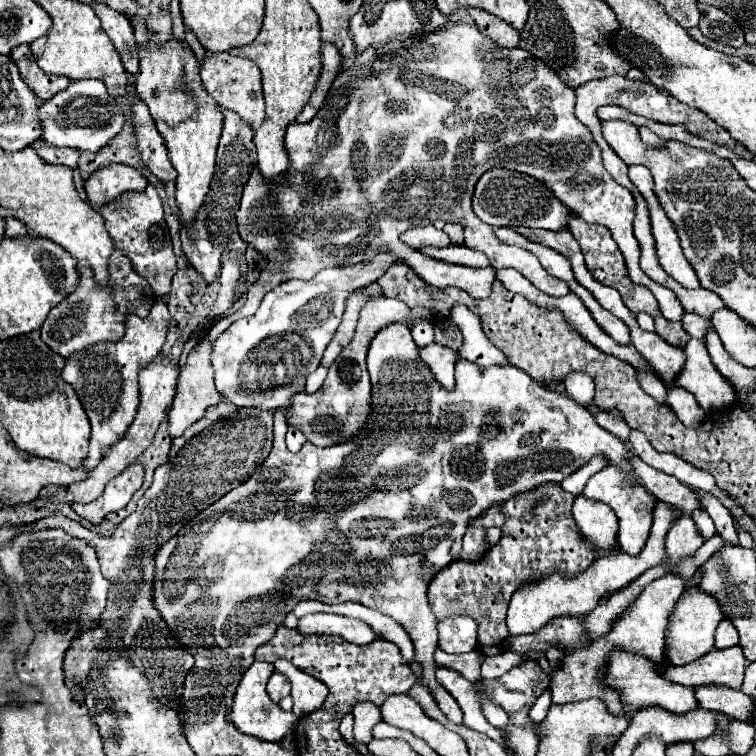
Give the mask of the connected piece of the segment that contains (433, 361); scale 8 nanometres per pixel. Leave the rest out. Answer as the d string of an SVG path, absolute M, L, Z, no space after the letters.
M431 344L431 346L421 348L421 358L431 368L431 372L435 374L435 378L441 382L443 388L447 390L455 388L453 372L455 372L455 362L459 360L457 352L441 344Z

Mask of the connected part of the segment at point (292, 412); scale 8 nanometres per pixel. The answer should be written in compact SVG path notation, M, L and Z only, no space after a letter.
M343 350L329 368L329 382L325 382L319 392L299 392L291 398L291 404L285 410L287 424L297 426L315 446L333 446L355 438L363 430L371 410L371 382L365 356L367 350Z

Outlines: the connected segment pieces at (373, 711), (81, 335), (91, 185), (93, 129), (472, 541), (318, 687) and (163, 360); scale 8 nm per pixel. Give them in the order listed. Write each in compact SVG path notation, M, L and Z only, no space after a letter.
M370 701L360 702L354 706L352 714L354 716L354 738L356 742L367 744L373 738L371 736L373 726L383 720L379 706Z
M117 246L109 260L107 286L101 286L95 280L87 264L77 262L77 274L79 274L79 284L75 286L75 292L71 292L59 306L55 306L41 326L43 342L63 358L103 340L109 342L121 340L125 332L123 328L125 316L129 312L151 312L151 306L157 302L157 296L151 292L147 280L143 280L143 276L139 276L133 270L133 264L127 260L127 254Z
M111 164L107 168L95 170L85 180L85 192L89 196L89 202L99 208L127 190L141 192L147 184L147 178L137 168L131 168L127 164Z
M79 80L71 82L71 86L51 100L39 106L39 118L43 124L43 140L53 146L67 146L75 150L99 152L105 144L109 144L125 124L123 108L117 104L113 96L109 96L107 86L101 80Z
M469 528L463 538L463 560L479 560L487 552L485 548L485 530L483 528Z
M275 660L275 670L285 674L291 680L291 696L293 696L293 714L305 716L309 712L315 712L323 706L329 690L325 684L321 684L317 678L311 678L311 674L301 672L295 668L289 660Z
M159 354L153 360L153 364L147 364L147 368L143 368L139 372L141 404L139 404L137 418L127 428L125 436L119 442L115 442L111 448L107 448L107 452L103 452L101 462L91 470L91 476L87 476L87 480L81 480L79 484L71 484L71 488L47 488L47 492L43 492L43 496L39 496L39 500L35 500L33 506L41 508L41 506L45 506L45 502L91 502L91 500L97 500L103 494L105 484L113 476L119 476L127 466L131 466L137 460L137 456L151 444L161 420L165 418L167 410L171 408L171 404L175 400L177 384L179 384L179 364L173 358Z

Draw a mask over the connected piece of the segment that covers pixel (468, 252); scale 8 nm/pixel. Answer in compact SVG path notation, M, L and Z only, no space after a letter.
M453 244L445 246L445 248L425 246L425 248L421 248L421 252L425 256L431 256L431 258L437 258L437 260L443 260L443 262L455 262L455 264L461 264L461 266L475 266L475 268L489 266L487 256L483 256L481 252L475 252L467 246L453 246Z

